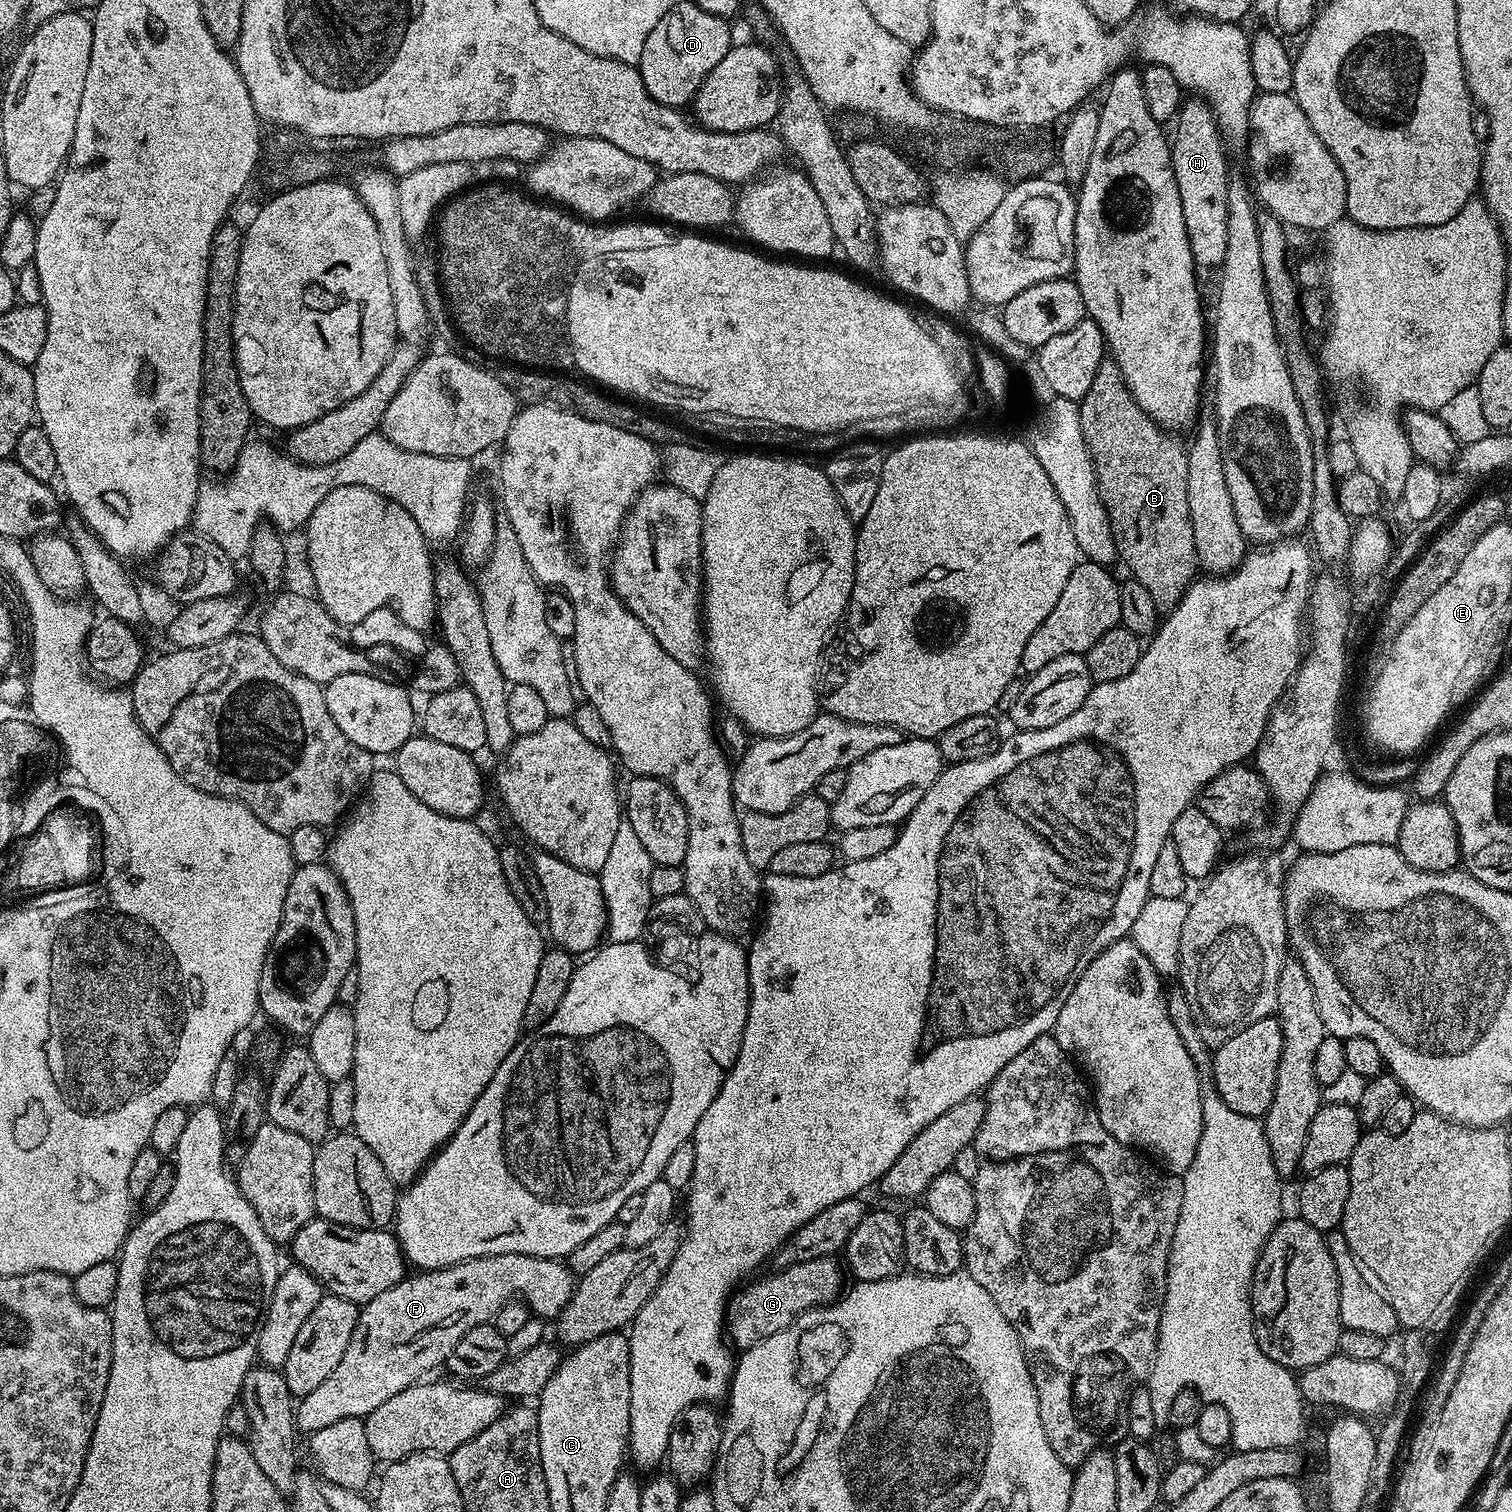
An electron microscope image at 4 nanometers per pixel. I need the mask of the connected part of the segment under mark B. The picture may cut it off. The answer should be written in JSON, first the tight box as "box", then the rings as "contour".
{"box":[1078,358,1198,610],"contour":[[[1105,358],[1100,363],[1098,374],[1094,374],[1094,382],[1090,382],[1090,390],[1086,390],[1086,394],[1078,403],[1080,406],[1080,421],[1082,422],[1082,438],[1086,438],[1086,446],[1096,475],[1096,485],[1100,491],[1104,509],[1108,512],[1110,518],[1110,526],[1116,539],[1116,555],[1121,561],[1124,559],[1125,566],[1132,571],[1129,572],[1131,579],[1142,582],[1142,586],[1146,586],[1146,590],[1149,591],[1154,598],[1154,602],[1162,610],[1171,610],[1175,608],[1184,591],[1191,586],[1192,581],[1197,579],[1198,576],[1198,561],[1194,550],[1194,526],[1190,526],[1190,502],[1186,494],[1188,454],[1185,441],[1180,441],[1176,437],[1179,435],[1173,434],[1169,429],[1161,428],[1159,424],[1154,423],[1146,414],[1146,410],[1142,410],[1142,406],[1138,406],[1138,402],[1132,397],[1126,382],[1122,378],[1122,370],[1117,366],[1115,360],[1111,358]]]}

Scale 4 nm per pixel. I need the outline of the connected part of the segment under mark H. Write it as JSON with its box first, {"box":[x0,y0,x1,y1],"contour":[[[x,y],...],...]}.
{"box":[1170,98,1230,273],"contour":[[[1188,98],[1180,105],[1174,120],[1176,129],[1170,132],[1170,147],[1172,149],[1172,169],[1178,182],[1178,194],[1182,197],[1182,218],[1186,218],[1186,234],[1190,238],[1190,250],[1194,262],[1201,273],[1219,269],[1226,258],[1226,214],[1228,199],[1226,198],[1226,182],[1230,161],[1224,157],[1225,143],[1222,141],[1216,126],[1211,108],[1199,98]]]}

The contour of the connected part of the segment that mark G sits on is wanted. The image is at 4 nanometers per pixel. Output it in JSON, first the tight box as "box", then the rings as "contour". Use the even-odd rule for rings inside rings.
{"box":[726,1256,845,1349],"contour":[[[830,1256],[789,1264],[778,1271],[780,1272],[774,1276],[756,1281],[749,1288],[741,1287],[731,1297],[736,1304],[729,1299],[728,1305],[732,1308],[732,1330],[726,1336],[737,1349],[754,1348],[758,1342],[770,1340],[774,1334],[788,1331],[799,1316],[811,1308],[831,1304],[841,1295],[845,1287],[843,1286],[845,1273],[842,1271],[841,1261]]]}

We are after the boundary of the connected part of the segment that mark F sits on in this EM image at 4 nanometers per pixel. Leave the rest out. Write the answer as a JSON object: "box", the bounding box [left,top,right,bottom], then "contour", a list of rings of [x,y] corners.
{"box":[296,1254,574,1434],"contour":[[[498,1254],[497,1256],[483,1256],[482,1258],[474,1258],[473,1260],[462,1260],[459,1264],[450,1266],[449,1268],[439,1268],[433,1272],[424,1272],[423,1274],[412,1274],[403,1280],[399,1280],[394,1286],[390,1286],[390,1290],[382,1290],[382,1294],[378,1294],[378,1298],[374,1298],[371,1302],[360,1308],[360,1317],[354,1326],[354,1334],[350,1334],[350,1346],[346,1346],[346,1354],[342,1354],[342,1362],[338,1362],[338,1367],[334,1369],[334,1374],[330,1374],[330,1378],[326,1378],[322,1383],[310,1390],[310,1394],[299,1397],[296,1409],[296,1426],[301,1433],[311,1434],[322,1430],[322,1426],[331,1426],[333,1422],[338,1422],[342,1418],[361,1418],[368,1416],[374,1410],[378,1410],[378,1406],[382,1406],[382,1402],[394,1398],[394,1394],[402,1394],[402,1390],[406,1390],[412,1384],[419,1384],[425,1379],[427,1372],[432,1372],[436,1367],[443,1365],[448,1355],[454,1350],[455,1346],[467,1331],[472,1327],[482,1326],[483,1324],[495,1321],[498,1310],[502,1310],[502,1306],[509,1302],[515,1301],[517,1297],[523,1303],[527,1304],[533,1313],[536,1312],[540,1316],[549,1316],[555,1318],[566,1306],[566,1302],[570,1302],[572,1290],[574,1287],[574,1277],[567,1263],[561,1262],[556,1258],[547,1256],[527,1256],[526,1254]]]}

